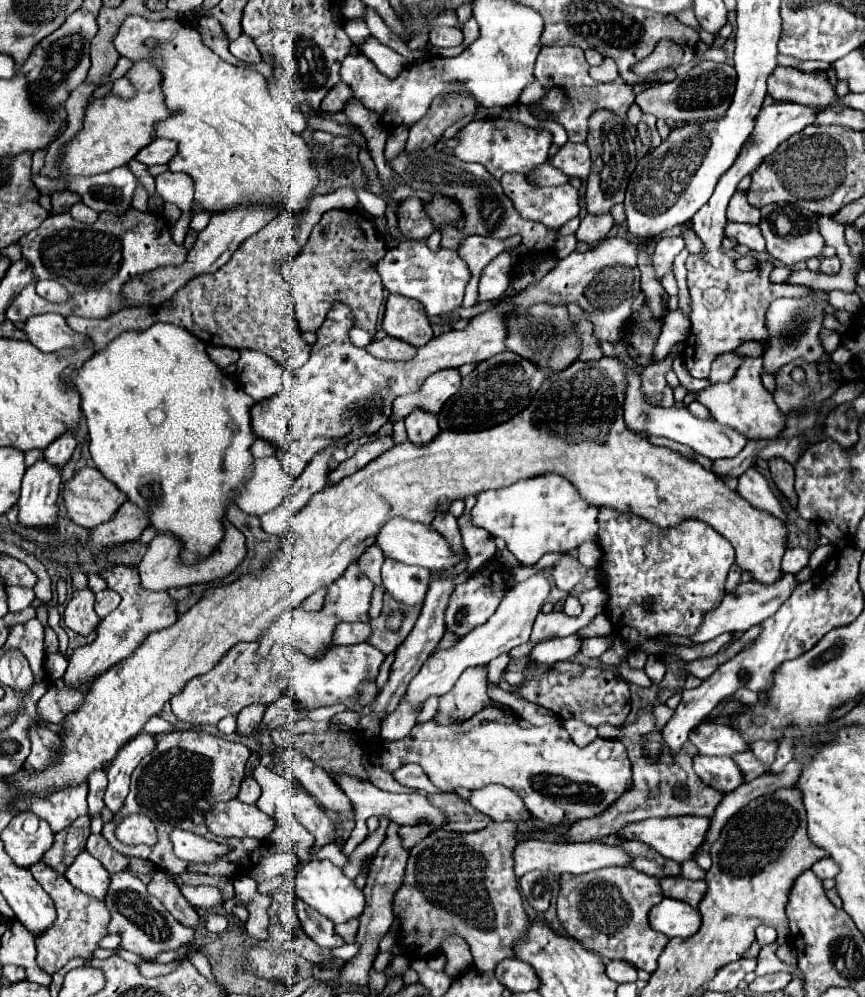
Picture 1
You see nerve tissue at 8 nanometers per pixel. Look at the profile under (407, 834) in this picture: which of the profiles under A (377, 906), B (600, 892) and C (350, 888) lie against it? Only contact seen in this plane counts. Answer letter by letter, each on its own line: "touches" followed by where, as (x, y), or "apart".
A: touches (401, 843)
B: apart
C: apart

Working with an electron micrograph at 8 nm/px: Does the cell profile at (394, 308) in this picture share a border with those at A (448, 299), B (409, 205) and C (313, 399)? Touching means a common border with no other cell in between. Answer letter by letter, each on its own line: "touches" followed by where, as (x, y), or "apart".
A: touches (412, 300)
B: apart
C: touches (426, 343)

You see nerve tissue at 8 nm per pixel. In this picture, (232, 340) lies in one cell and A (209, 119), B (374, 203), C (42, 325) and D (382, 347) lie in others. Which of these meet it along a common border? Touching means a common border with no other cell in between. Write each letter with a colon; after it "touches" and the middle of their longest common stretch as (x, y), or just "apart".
A: touches (305, 208)
B: touches (356, 195)
C: touches (72, 328)
D: apart

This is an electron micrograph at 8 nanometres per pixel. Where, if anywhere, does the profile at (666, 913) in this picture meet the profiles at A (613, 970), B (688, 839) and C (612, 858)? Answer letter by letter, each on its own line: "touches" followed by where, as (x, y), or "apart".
A: apart
B: apart
C: apart

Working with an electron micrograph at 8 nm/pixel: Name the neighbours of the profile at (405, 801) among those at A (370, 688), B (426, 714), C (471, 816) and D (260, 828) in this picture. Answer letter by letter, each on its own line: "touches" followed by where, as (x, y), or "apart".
A: apart
B: apart
C: touches (438, 810)
D: apart

